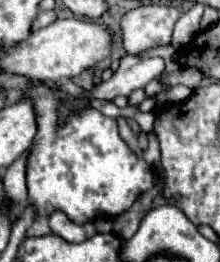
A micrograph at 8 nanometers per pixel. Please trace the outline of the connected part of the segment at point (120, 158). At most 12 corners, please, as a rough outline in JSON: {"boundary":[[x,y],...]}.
{"boundary":[[36,85],[26,167],[38,215],[126,211],[156,173],[94,107],[58,127]]}

